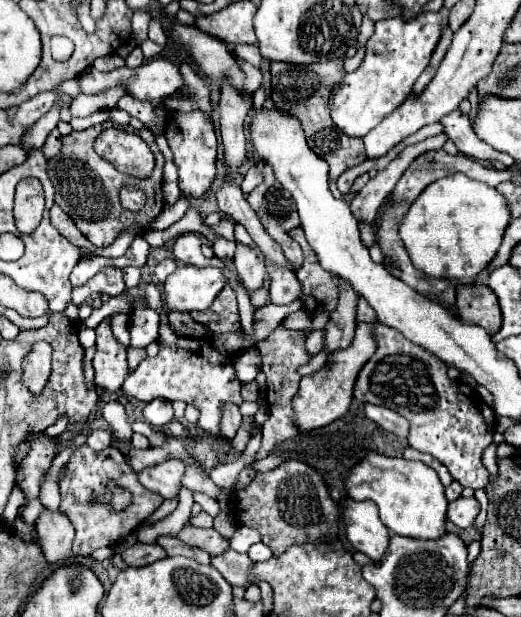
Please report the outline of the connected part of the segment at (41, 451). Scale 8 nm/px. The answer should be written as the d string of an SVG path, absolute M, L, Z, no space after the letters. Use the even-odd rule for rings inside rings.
M36 434L32 436L30 444L30 454L24 458L22 466L16 472L16 482L20 484L20 488L26 494L26 500L38 498L40 492L40 482L44 478L44 474L50 468L50 462L56 456L56 444L52 438L44 436L44 434Z

